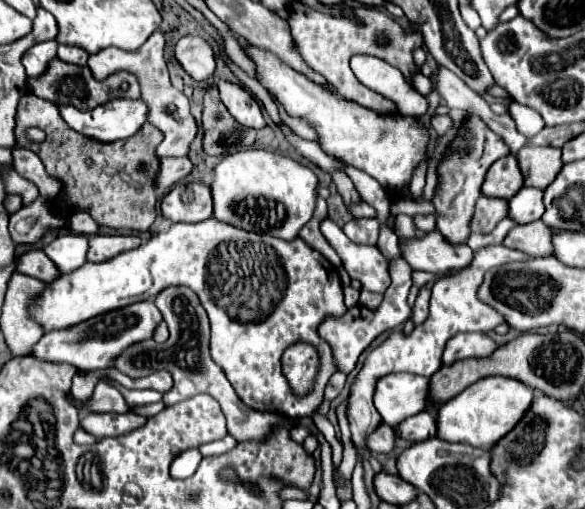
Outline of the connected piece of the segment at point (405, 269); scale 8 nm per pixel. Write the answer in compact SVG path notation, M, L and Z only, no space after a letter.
M392 259L390 260L389 272L391 277L391 287L385 291L383 297L383 303L379 309L367 309L367 307L353 307L349 309L343 317L339 319L325 319L319 327L319 333L321 337L325 337L329 341L329 345L333 347L333 355L335 355L335 361L337 361L337 369L339 371L353 371L355 363L357 363L357 357L369 347L369 343L381 335L383 331L389 331L401 323L405 323L411 315L411 307L407 305L407 295L409 295L409 289L413 285L411 281L411 267L405 259Z

